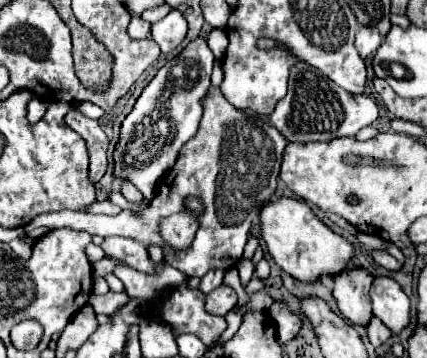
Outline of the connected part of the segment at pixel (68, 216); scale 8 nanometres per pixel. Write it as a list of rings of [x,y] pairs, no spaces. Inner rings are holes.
[[[215,86],[209,88],[209,94],[203,102],[203,120],[197,134],[193,136],[193,140],[189,140],[189,144],[185,144],[185,148],[181,148],[177,164],[171,168],[169,174],[161,178],[161,184],[157,186],[157,196],[151,200],[149,208],[141,214],[141,218],[133,216],[129,210],[122,210],[121,214],[116,216],[91,214],[87,210],[61,210],[37,216],[25,226],[25,230],[31,232],[39,226],[45,226],[49,230],[73,228],[77,232],[89,232],[91,236],[97,234],[101,238],[121,236],[139,240],[145,246],[156,244],[163,248],[167,264],[179,268],[187,276],[197,278],[209,272],[209,268],[233,268],[243,256],[243,248],[253,220],[259,218],[261,206],[269,202],[275,194],[281,156],[287,140],[269,122],[261,118],[249,118],[243,110],[229,104],[225,96],[221,96],[221,90]],[[191,194],[203,200],[205,210],[201,214],[201,224],[189,250],[177,252],[161,238],[159,222],[175,212],[181,212],[183,200]]]

